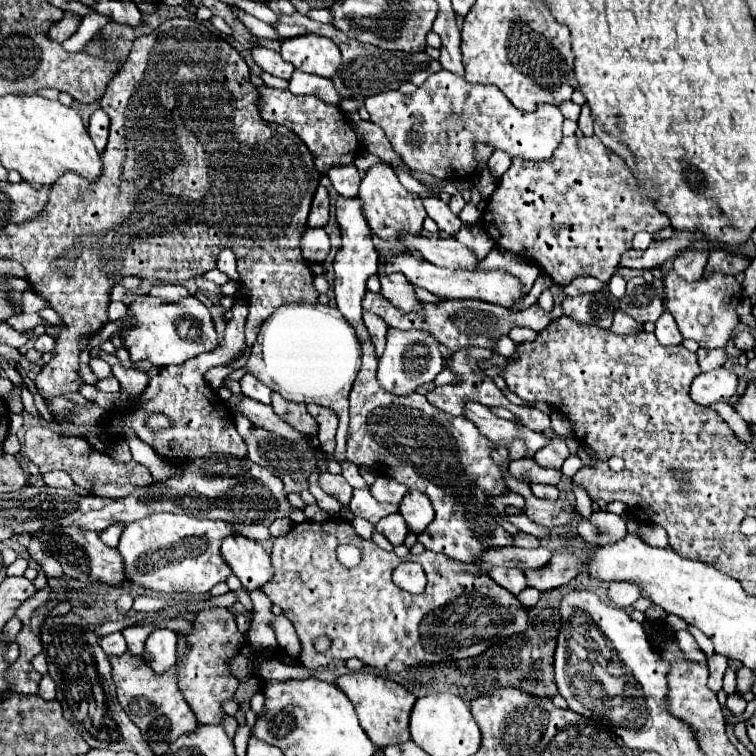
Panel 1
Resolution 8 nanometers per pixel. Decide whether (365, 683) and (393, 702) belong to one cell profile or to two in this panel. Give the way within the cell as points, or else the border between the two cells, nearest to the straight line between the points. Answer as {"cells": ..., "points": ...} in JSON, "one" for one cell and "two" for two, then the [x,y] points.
{"cells":"one","points":[[379,697]]}

